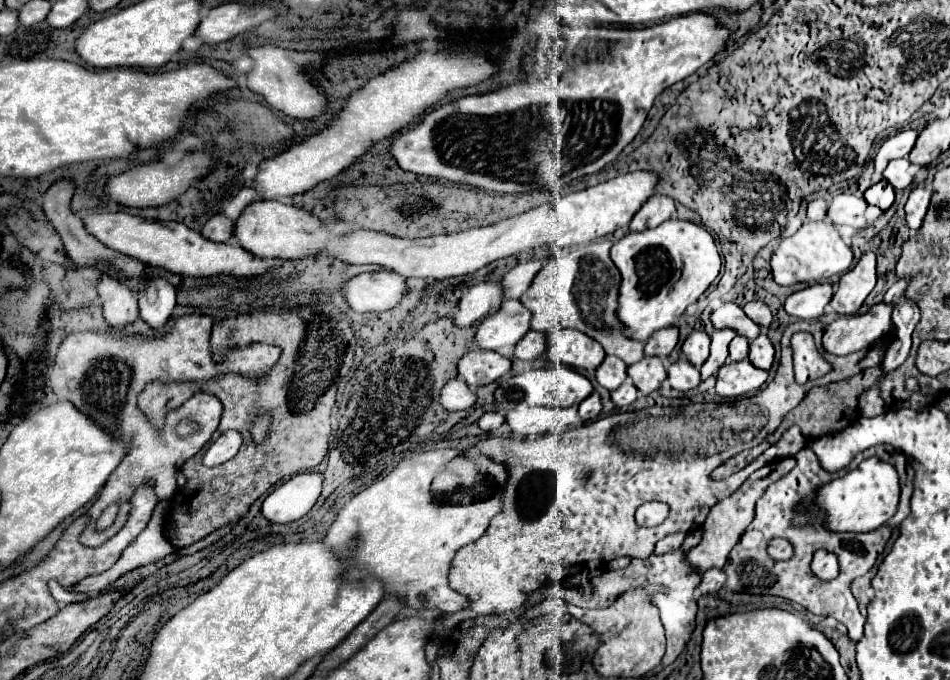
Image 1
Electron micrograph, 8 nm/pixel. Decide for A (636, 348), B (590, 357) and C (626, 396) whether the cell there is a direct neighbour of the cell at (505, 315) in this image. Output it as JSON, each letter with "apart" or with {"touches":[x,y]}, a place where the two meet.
{"A":{"touches":[526,308]},"B":"apart","C":"apart"}

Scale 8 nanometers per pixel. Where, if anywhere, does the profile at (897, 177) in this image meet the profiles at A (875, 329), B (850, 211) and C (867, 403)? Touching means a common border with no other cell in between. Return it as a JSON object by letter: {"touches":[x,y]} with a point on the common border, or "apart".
{"A":"apart","B":"apart","C":"apart"}

